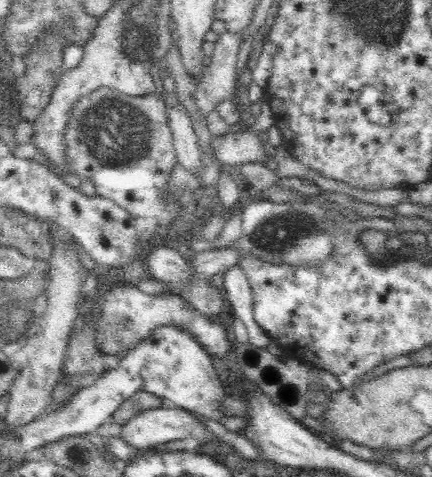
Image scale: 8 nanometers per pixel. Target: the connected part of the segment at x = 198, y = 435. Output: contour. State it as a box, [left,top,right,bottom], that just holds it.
[120,405,213,450]

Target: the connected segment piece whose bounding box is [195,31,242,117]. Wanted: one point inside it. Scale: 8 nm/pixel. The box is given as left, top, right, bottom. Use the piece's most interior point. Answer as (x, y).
(219, 81)

